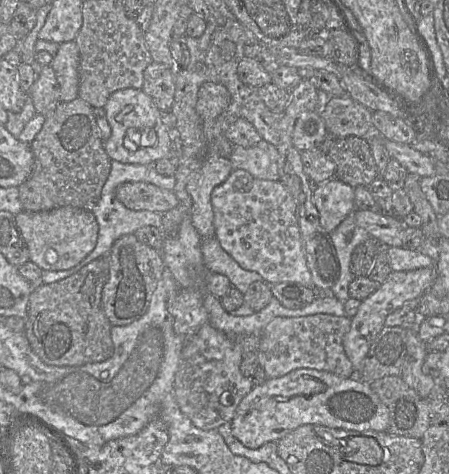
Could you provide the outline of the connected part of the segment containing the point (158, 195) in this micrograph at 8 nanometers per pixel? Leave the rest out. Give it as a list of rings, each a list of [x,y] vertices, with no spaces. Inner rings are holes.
[[[125,182],[116,189],[116,198],[128,209],[166,213],[179,201],[173,191],[147,182]]]

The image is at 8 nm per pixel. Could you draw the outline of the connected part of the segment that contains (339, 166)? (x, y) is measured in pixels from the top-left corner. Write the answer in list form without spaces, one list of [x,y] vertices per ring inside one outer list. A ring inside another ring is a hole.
[[[338,138],[327,152],[336,165],[335,177],[352,187],[369,186],[378,177],[369,138]]]

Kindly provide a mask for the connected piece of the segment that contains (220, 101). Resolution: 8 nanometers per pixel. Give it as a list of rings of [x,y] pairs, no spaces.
[[[205,82],[199,88],[196,111],[203,122],[209,122],[221,115],[230,102],[231,95],[224,85]]]

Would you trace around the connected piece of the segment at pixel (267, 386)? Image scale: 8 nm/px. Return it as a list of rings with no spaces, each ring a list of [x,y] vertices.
[[[310,368],[268,378],[264,383],[254,386],[241,400],[231,420],[231,433],[245,447],[257,449],[265,443],[277,442],[289,432],[307,424],[356,431],[387,431],[387,407],[369,384],[356,374],[344,378]]]

